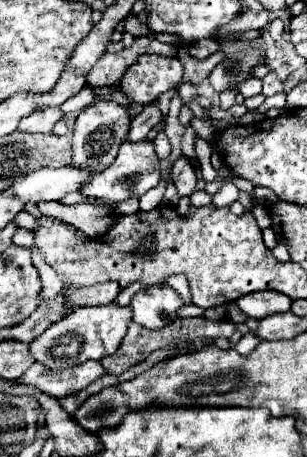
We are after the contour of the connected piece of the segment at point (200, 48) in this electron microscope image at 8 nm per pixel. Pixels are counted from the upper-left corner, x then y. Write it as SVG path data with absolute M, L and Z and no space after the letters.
M210 38L195 42L188 47L190 55L198 60L208 58L218 49L218 42Z

